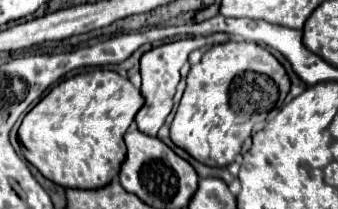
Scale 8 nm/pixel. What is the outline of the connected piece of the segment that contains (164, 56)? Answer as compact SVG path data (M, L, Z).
M210 35L210 37L188 37L188 39L180 39L180 41L174 41L174 43L166 43L166 45L160 45L160 47L154 47L150 49L148 53L142 55L140 59L140 75L142 75L142 97L144 97L144 105L142 105L142 111L138 113L138 119L136 125L142 133L146 135L156 135L158 129L164 125L168 113L172 111L172 97L176 93L176 87L178 87L178 81L180 81L180 67L186 63L188 55L194 51L194 49L202 49L204 45L206 47L212 47L212 45L218 45L222 43L220 41L222 35Z

